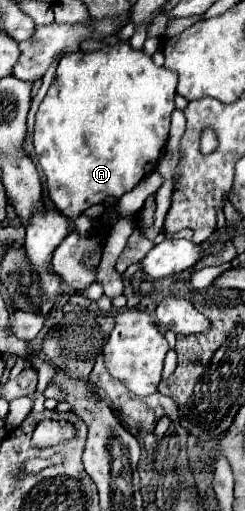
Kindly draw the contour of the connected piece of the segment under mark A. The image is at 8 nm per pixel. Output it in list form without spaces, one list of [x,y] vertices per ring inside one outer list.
[[[128,42],[96,52],[78,50],[60,60],[54,82],[36,112],[34,150],[46,176],[48,196],[64,216],[78,218],[92,204],[100,204],[110,196],[120,198],[138,186],[150,166],[156,166],[170,130],[176,80],[174,70],[158,68],[150,56],[142,50],[132,50]]]

